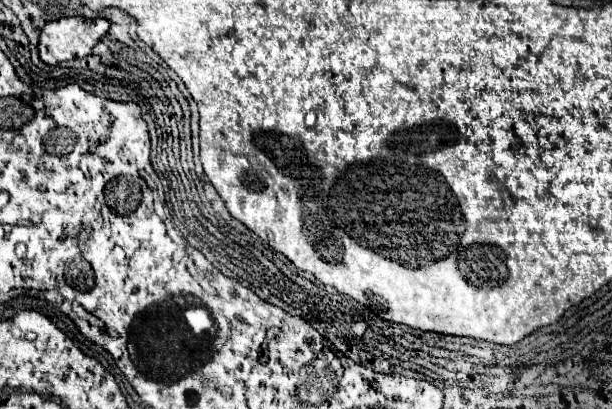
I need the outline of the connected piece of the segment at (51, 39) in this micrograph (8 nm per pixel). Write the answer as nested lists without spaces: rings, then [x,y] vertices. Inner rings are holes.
[[[61,17],[43,27],[39,39],[39,57],[47,65],[87,57],[107,31],[109,21],[103,17]]]

